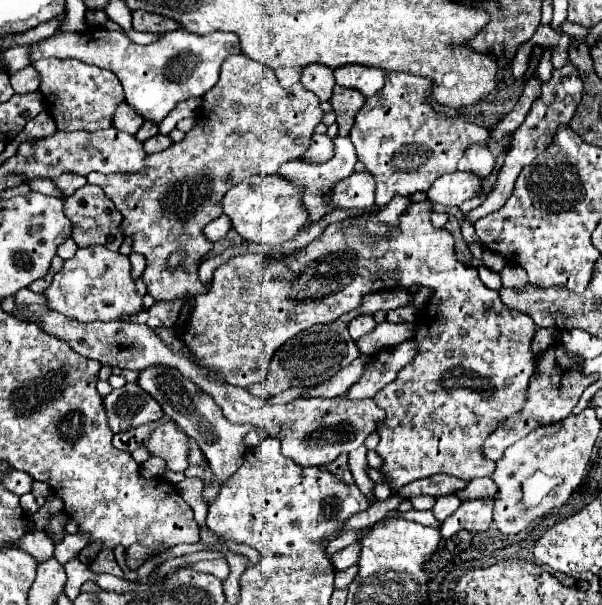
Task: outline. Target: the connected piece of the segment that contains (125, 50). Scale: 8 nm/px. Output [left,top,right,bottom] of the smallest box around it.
[29,30,241,122]

